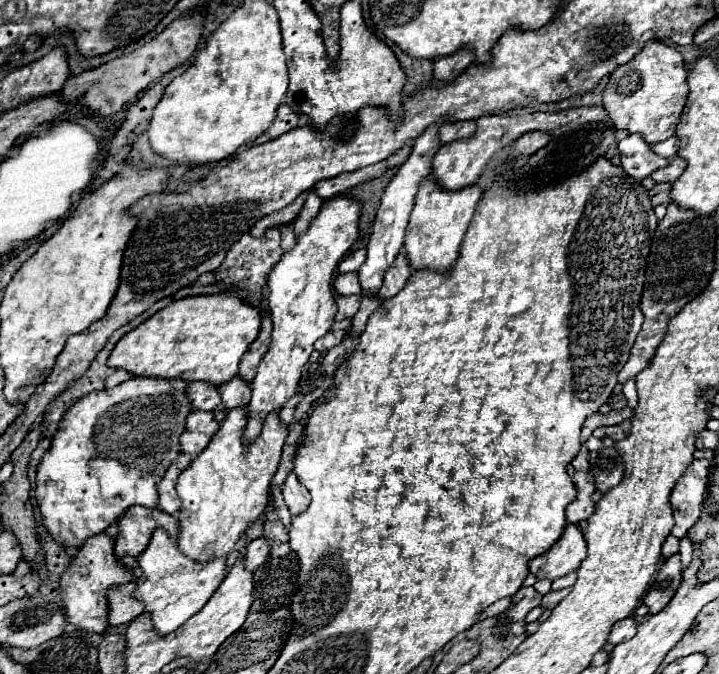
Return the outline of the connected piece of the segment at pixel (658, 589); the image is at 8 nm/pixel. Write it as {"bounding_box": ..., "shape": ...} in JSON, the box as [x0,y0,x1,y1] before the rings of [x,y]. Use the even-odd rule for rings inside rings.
{"bounding_box":[644,554,682,614],"shape":[[[674,554],[656,572],[652,586],[644,596],[644,604],[650,608],[650,614],[660,612],[670,602],[670,598],[676,594],[680,582],[682,582],[680,558],[678,558],[678,554]]]}

